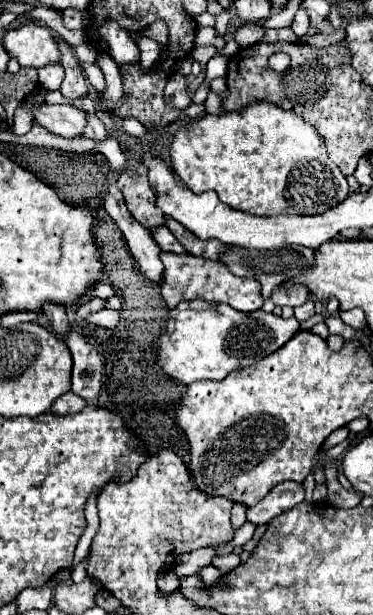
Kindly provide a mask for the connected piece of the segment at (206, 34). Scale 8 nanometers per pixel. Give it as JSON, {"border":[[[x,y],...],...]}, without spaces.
{"border":[[[198,26],[197,28],[197,34],[195,37],[194,45],[195,47],[204,46],[204,45],[211,45],[217,48],[217,50],[220,51],[225,46],[225,40],[224,38],[218,36],[217,31],[215,27],[201,27]]]}

